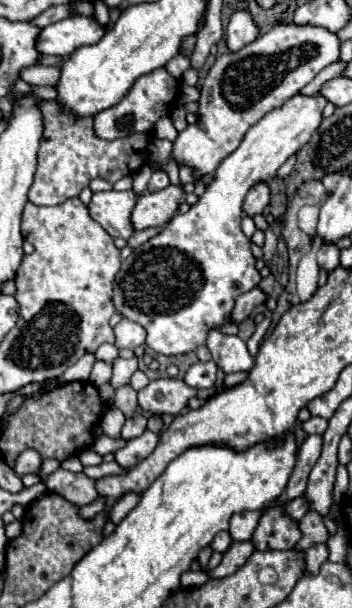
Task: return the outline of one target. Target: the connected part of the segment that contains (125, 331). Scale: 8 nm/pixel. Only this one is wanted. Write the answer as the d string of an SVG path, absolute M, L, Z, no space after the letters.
M122 318L114 326L114 334L116 334L118 348L132 348L134 350L136 346L142 346L146 340L146 330L138 322L132 322L128 318Z

